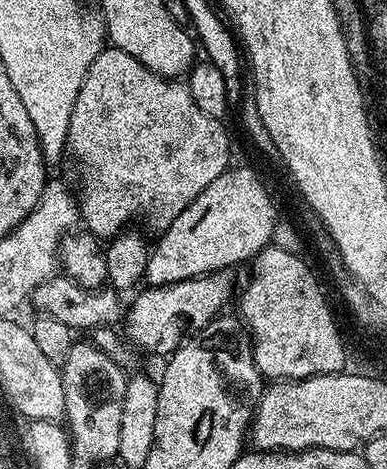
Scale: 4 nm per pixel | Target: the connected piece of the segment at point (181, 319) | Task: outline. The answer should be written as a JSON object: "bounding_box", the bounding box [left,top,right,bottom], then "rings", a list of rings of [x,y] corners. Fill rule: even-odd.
{"bounding_box":[125,270,236,357],"rings":[[[230,270],[212,271],[209,275],[198,275],[185,281],[170,283],[164,287],[148,286],[136,297],[125,311],[125,339],[132,348],[156,351],[162,357],[184,342],[187,330],[198,333],[205,330],[214,320],[220,318],[223,306],[236,294],[235,279]]]}

